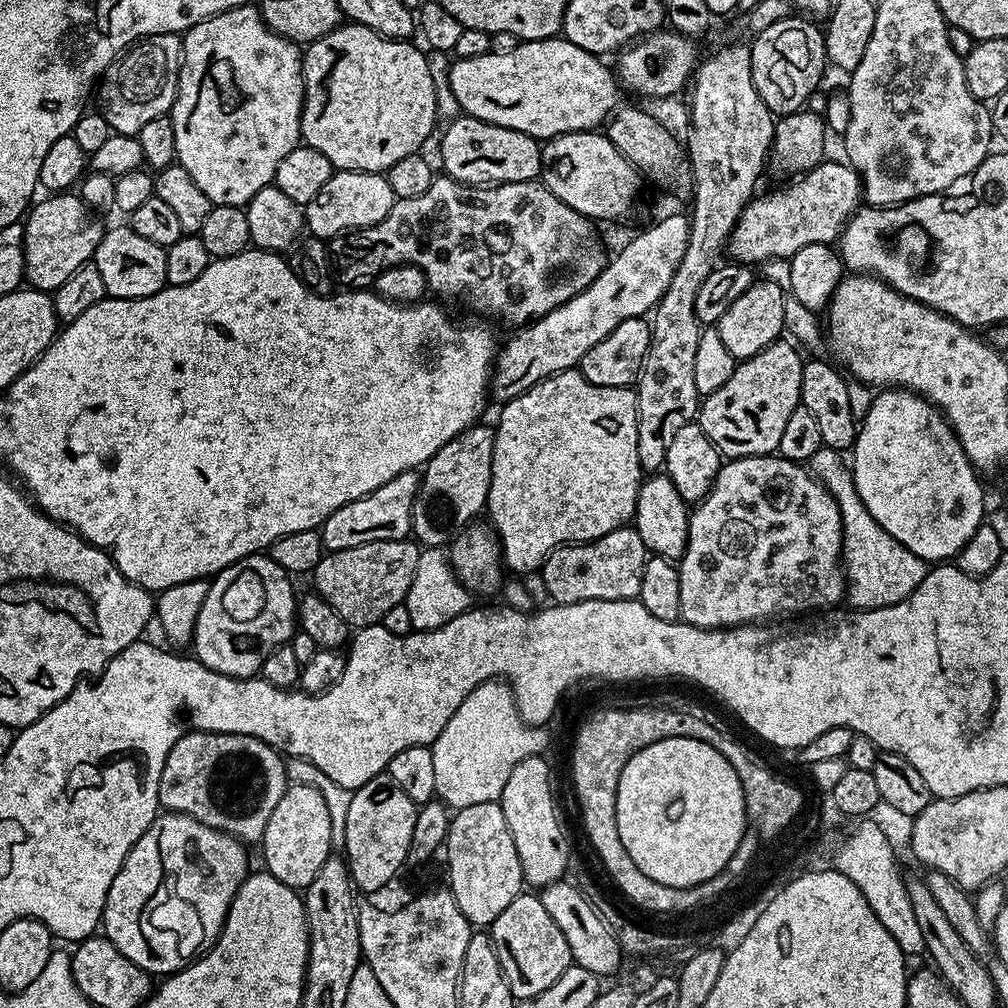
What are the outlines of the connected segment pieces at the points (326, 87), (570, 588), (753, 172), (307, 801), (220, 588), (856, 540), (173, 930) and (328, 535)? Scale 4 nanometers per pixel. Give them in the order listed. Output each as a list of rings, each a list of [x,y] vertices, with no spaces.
[[[355,22],[341,23],[340,27],[335,28],[330,34],[318,38],[313,44],[307,45],[302,52],[304,58],[304,109],[300,119],[300,135],[303,143],[309,148],[318,150],[330,158],[333,169],[341,172],[378,172],[387,173],[398,158],[415,156],[421,151],[420,148],[428,140],[428,135],[432,132],[432,127],[438,123],[438,115],[435,104],[434,80],[430,76],[430,66],[423,51],[412,45],[408,40],[392,40],[389,36],[378,34],[372,28],[367,28],[365,24]]]
[[[635,527],[610,530],[597,540],[561,544],[543,562],[544,588],[558,604],[577,604],[587,600],[635,600],[640,595],[642,570],[649,550]]]
[[[747,43],[728,44],[725,48],[710,53],[705,60],[703,57],[692,74],[691,88],[692,97],[688,100],[688,124],[692,129],[688,132],[688,140],[686,136],[686,151],[690,165],[690,180],[694,185],[691,189],[692,212],[690,211],[692,230],[686,254],[666,294],[662,294],[662,298],[656,303],[654,315],[650,320],[652,325],[650,350],[646,354],[640,379],[634,388],[638,418],[638,458],[641,469],[648,474],[656,474],[663,469],[666,450],[674,434],[678,434],[682,426],[691,424],[697,419],[702,397],[698,394],[698,386],[694,386],[694,357],[698,350],[702,325],[696,316],[694,302],[698,298],[698,290],[702,282],[706,282],[706,278],[710,278],[710,274],[721,263],[728,247],[728,239],[732,236],[732,230],[736,225],[736,219],[744,212],[748,201],[753,199],[757,191],[756,183],[764,172],[764,160],[766,164],[772,149],[772,138],[776,133],[776,120],[766,106],[766,102],[762,102],[754,86],[752,50]]]
[[[289,784],[282,798],[278,798],[278,806],[274,806],[270,822],[266,822],[262,847],[263,867],[270,875],[291,888],[308,888],[318,870],[322,870],[322,862],[326,862],[326,858],[334,852],[330,809],[326,806],[326,798],[322,798],[314,786]]]
[[[268,554],[244,556],[216,573],[196,619],[195,659],[239,680],[255,677],[269,654],[289,643],[297,631],[298,593],[288,580],[282,566]]]
[[[820,447],[812,456],[810,471],[836,499],[836,505],[840,508],[844,527],[842,563],[846,577],[847,603],[852,603],[849,605],[856,610],[894,606],[905,600],[918,586],[918,582],[926,578],[929,565],[918,558],[918,554],[906,550],[906,546],[902,546],[898,538],[886,534],[886,530],[882,530],[878,522],[874,522],[870,510],[866,510],[858,494],[849,461],[840,456],[843,455],[837,449]]]
[[[161,811],[151,826],[130,850],[118,878],[110,882],[102,917],[102,932],[134,966],[149,974],[171,974],[188,967],[205,950],[216,943],[228,907],[242,882],[250,875],[248,852],[235,836],[215,832],[181,812]]]
[[[419,471],[403,472],[390,478],[390,482],[382,482],[378,490],[370,490],[370,494],[354,502],[346,502],[346,506],[334,510],[334,514],[326,517],[319,529],[323,547],[327,551],[337,552],[350,550],[350,546],[362,546],[366,542],[405,539],[412,530],[412,507],[421,479]]]

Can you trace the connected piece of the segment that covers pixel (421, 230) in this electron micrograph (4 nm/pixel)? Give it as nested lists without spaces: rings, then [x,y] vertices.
[[[440,174],[433,179],[426,194],[396,200],[382,222],[332,237],[330,268],[344,283],[341,285],[352,286],[355,280],[375,278],[399,264],[413,264],[424,272],[428,292],[437,292],[441,301],[457,300],[504,324],[524,326],[533,318],[562,306],[596,281],[604,269],[606,255],[592,228],[595,228],[593,221],[566,206],[539,179],[473,186]]]

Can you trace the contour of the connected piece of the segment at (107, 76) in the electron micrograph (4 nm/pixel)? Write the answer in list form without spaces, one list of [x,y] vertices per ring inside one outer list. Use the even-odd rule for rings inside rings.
[[[177,33],[143,37],[120,53],[98,81],[98,111],[117,136],[137,136],[153,118],[171,113],[180,77],[182,40]]]

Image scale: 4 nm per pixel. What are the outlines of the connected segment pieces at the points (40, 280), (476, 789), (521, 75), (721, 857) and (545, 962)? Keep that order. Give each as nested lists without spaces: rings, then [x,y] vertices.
[[[48,194],[45,200],[37,199],[31,205],[27,213],[24,225],[24,278],[31,287],[40,292],[53,293],[74,270],[78,270],[83,264],[89,263],[95,257],[98,250],[98,242],[102,242],[106,231],[101,217],[92,209],[87,208],[84,201],[76,194]]]
[[[493,678],[486,684],[479,684],[467,698],[454,710],[452,717],[446,722],[442,734],[431,744],[434,754],[434,786],[436,795],[449,809],[459,810],[466,806],[478,806],[478,802],[499,801],[502,790],[506,790],[506,781],[514,766],[522,762],[522,758],[541,755],[548,744],[545,729],[540,726],[525,724],[518,714],[516,700],[512,697],[512,689],[507,683]]]
[[[563,38],[526,40],[510,50],[510,54],[490,51],[478,58],[457,59],[448,69],[449,88],[467,115],[547,142],[567,132],[599,129],[616,111],[618,77],[609,65],[607,68],[600,60],[603,59],[597,53],[582,50],[582,46],[574,46],[574,42]]]
[[[666,738],[638,750],[618,778],[616,813],[618,838],[622,838],[626,854],[634,858],[634,866],[654,882],[679,888],[698,886],[721,872],[738,846],[745,843],[744,827],[750,824],[742,782],[734,774],[734,766],[714,746],[698,738]]]
[[[539,895],[516,896],[514,902],[510,902],[502,914],[498,914],[490,926],[490,935],[502,974],[517,1001],[535,1000],[538,994],[542,994],[542,990],[546,990],[546,986],[554,986],[568,965],[573,963],[570,946],[566,946],[566,938],[562,938],[562,930],[558,930],[554,918],[546,914],[546,906],[542,906]]]

